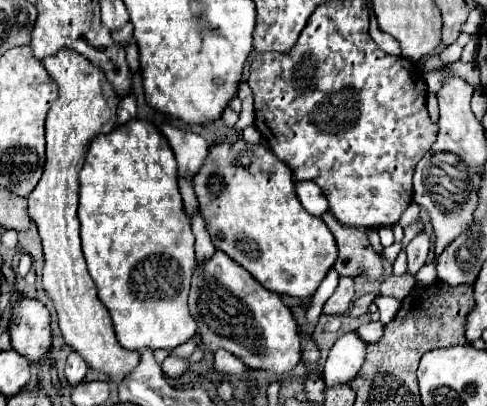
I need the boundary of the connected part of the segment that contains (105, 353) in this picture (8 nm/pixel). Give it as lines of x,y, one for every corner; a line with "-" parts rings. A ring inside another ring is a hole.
59,49
55,57
45,57
43,59
45,69
51,73
53,81
59,87
59,99
51,105
45,121
45,131
47,131
47,161
45,161
45,171
35,187
35,191
27,197
29,201
29,217
37,223
39,235
43,241
43,251
45,251
45,267
43,267
43,287
53,301
59,317
59,327
63,333
65,343
77,351
89,367
103,371
111,377
113,383
121,383
127,373
133,371
133,367
139,363
139,351
127,351
119,345
115,333
113,333
113,323
109,317
107,307
99,301
95,283
85,267
85,257
81,251
81,239
79,239
79,219
77,219
77,201
79,201
79,171
85,163
85,153
89,149
89,143
95,135
109,133
117,125
117,103
119,95
115,89
111,89
111,83
107,77
103,77
103,69
97,65
91,65
87,57
79,57
73,49

